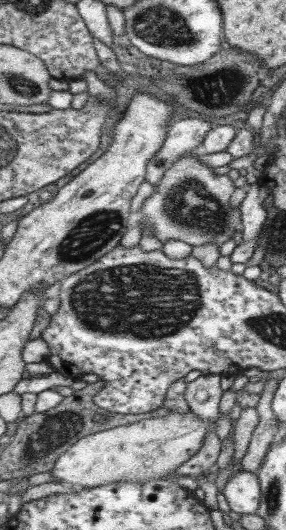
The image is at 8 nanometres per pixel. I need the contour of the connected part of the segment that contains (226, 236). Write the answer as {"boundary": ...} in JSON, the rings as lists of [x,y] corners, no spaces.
{"boundary":[[[198,145],[196,152],[182,154],[155,185],[156,193],[152,193],[139,209],[142,217],[138,225],[142,231],[145,227],[151,227],[158,241],[177,239],[193,248],[206,243],[221,246],[230,241],[234,233],[243,231],[241,209],[230,206],[235,183],[228,174],[217,174],[215,168],[204,165],[199,160],[199,154],[204,154],[201,145]]]}

